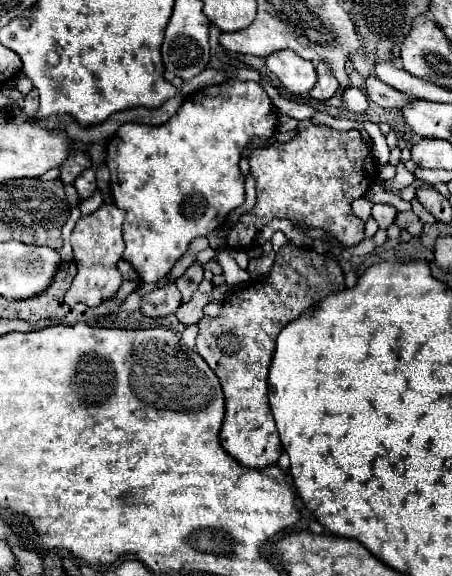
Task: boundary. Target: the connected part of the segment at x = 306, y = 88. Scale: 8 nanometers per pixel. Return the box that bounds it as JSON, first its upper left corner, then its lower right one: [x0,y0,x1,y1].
[266,50,316,94]

